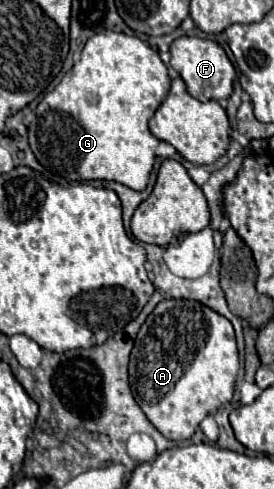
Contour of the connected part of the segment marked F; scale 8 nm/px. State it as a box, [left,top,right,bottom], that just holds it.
[170,37,234,101]

